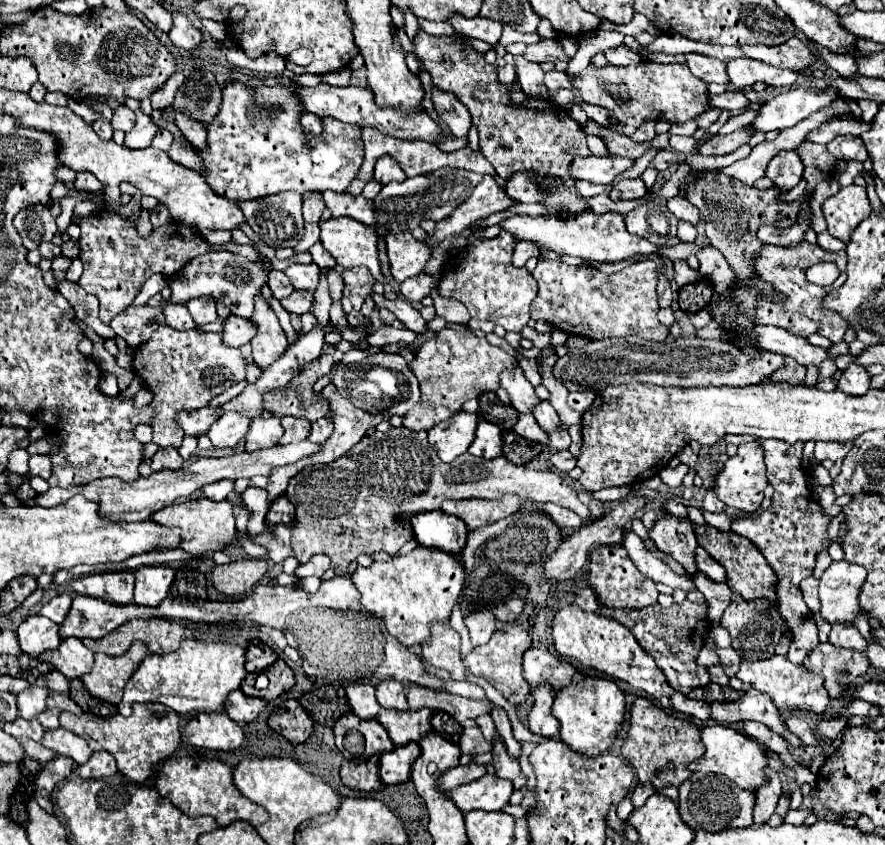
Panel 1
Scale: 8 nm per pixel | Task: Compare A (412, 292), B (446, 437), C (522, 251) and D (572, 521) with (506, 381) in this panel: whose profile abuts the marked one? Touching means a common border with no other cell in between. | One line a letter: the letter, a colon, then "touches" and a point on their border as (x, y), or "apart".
A: apart
B: apart
C: apart
D: apart

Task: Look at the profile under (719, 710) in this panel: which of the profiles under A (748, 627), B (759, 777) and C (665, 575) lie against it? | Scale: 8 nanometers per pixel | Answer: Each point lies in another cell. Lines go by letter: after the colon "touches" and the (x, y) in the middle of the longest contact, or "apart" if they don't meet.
A: apart
B: touches (724, 724)
C: apart

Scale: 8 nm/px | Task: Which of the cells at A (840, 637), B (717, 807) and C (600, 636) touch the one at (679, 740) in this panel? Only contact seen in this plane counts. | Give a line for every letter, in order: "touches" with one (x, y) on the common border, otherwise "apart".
A: apart
B: touches (685, 780)
C: touches (656, 702)

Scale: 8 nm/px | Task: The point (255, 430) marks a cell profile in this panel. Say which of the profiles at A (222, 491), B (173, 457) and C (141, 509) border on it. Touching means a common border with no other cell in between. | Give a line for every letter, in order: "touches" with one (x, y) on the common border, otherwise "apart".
A: apart
B: apart
C: touches (261, 448)

